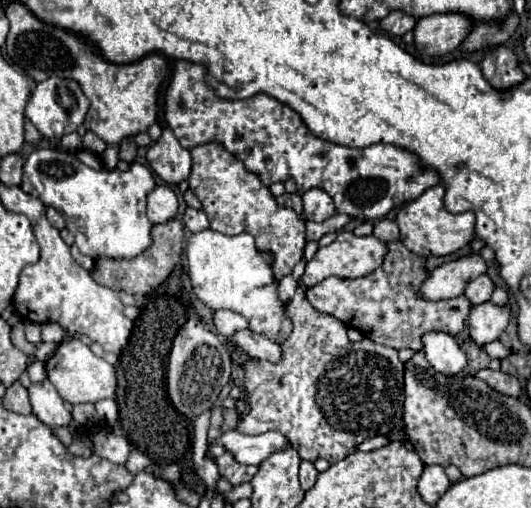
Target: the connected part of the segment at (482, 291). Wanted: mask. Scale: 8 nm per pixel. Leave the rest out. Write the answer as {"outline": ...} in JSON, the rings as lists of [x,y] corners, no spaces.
{"outline":[[[483,274],[483,276],[479,276],[467,284],[465,296],[471,300],[471,304],[481,304],[481,302],[487,302],[491,298],[493,288],[495,286],[493,286],[491,278],[487,274]]]}

